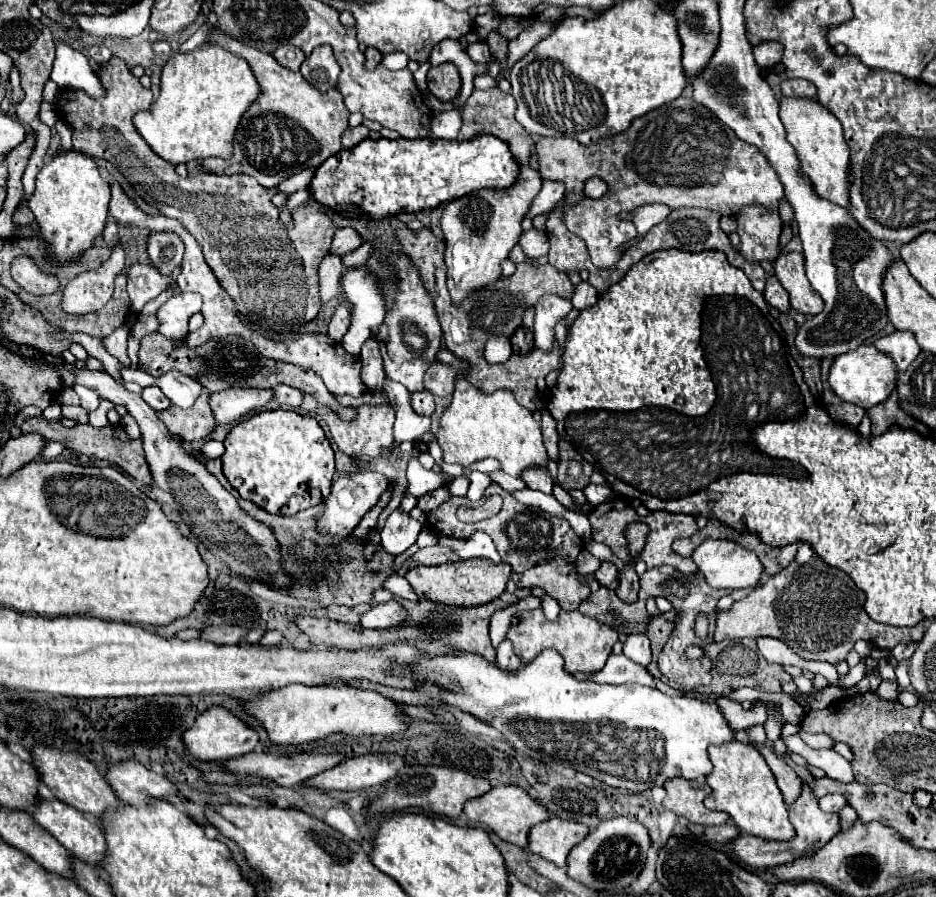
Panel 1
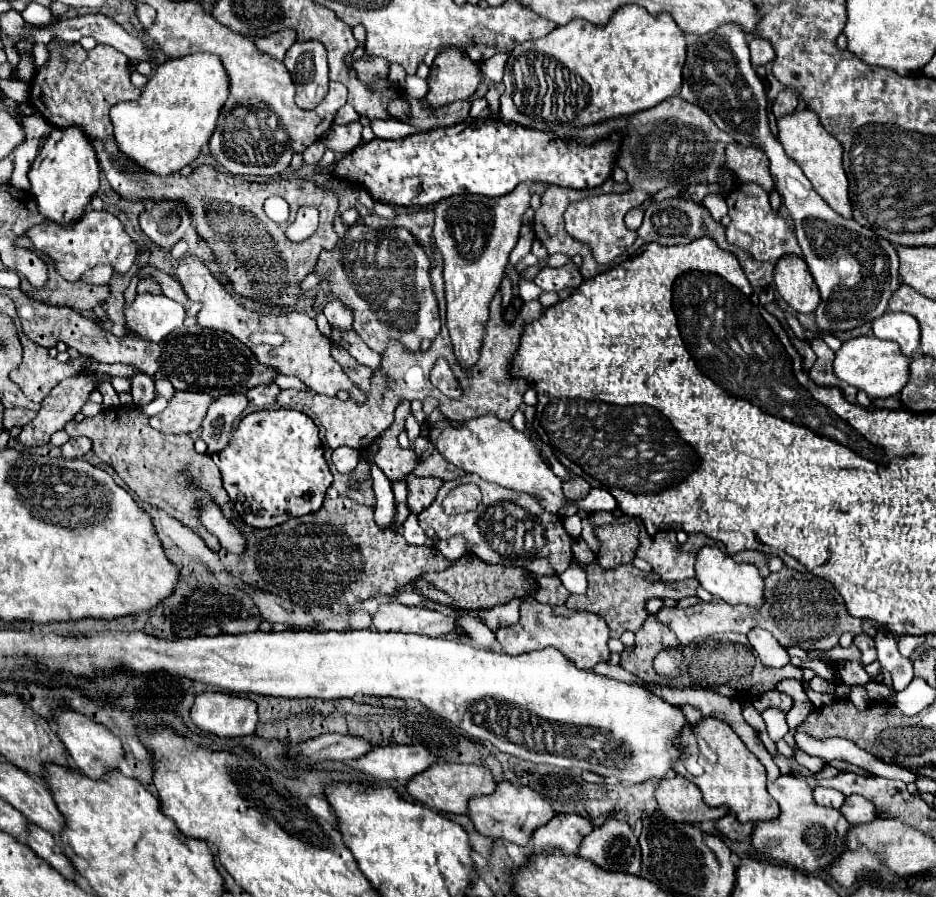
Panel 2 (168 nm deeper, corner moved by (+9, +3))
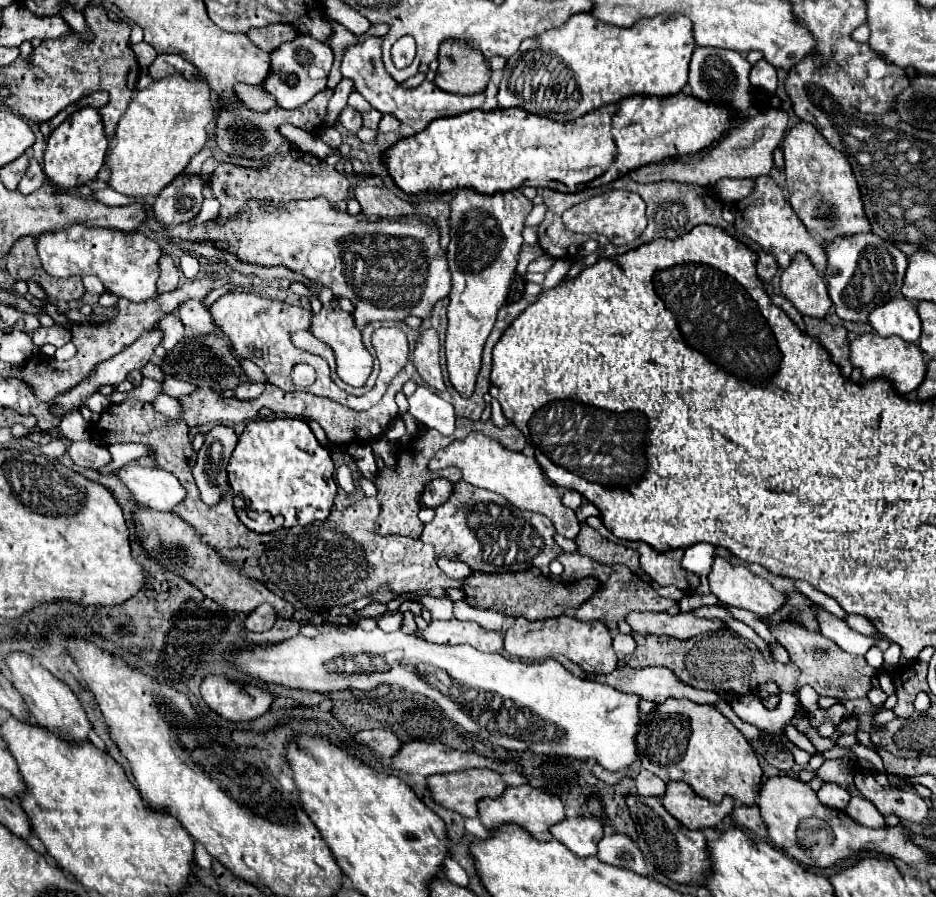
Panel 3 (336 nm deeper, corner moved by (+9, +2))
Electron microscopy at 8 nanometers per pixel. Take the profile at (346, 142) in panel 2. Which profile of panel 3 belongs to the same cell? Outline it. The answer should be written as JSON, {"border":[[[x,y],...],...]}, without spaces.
{"border":[[[346,106],[344,110],[342,110],[342,114],[340,114],[340,124],[350,132],[350,134],[356,134],[360,128],[362,128],[362,116],[360,116],[360,112],[356,112],[354,108],[350,108],[350,106]]]}

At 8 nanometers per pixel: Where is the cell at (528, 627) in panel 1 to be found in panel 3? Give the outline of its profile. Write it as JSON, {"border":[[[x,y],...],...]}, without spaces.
{"border":[[[570,614],[558,618],[528,622],[526,618],[514,618],[514,624],[504,632],[504,650],[514,658],[542,660],[548,656],[564,654],[572,662],[580,664],[586,672],[608,674],[616,668],[618,656],[612,650],[612,634],[602,622],[580,622]]]}

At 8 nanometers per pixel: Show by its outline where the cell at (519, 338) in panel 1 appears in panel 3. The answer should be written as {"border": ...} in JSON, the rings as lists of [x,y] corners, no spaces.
{"border":[[[515,275],[512,280],[510,291],[506,302],[508,304],[516,302],[523,297],[523,292],[525,291],[526,281],[524,281],[520,276]]]}

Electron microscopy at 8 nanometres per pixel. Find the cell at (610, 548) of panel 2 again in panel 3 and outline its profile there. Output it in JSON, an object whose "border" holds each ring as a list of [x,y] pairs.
{"border":[[[586,522],[580,524],[580,534],[576,536],[576,544],[578,544],[580,554],[584,554],[600,564],[610,566],[610,564],[620,562],[620,564],[634,568],[634,572],[638,572],[638,552],[602,538],[600,532],[590,528]]]}

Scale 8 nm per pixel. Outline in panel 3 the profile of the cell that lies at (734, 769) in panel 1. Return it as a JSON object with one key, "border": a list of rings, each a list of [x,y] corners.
{"border":[[[666,700],[664,704],[658,704],[654,712],[642,716],[638,748],[642,768],[664,782],[688,782],[698,796],[710,802],[720,802],[724,796],[730,796],[742,806],[756,804],[762,770],[754,748],[714,706],[698,706],[690,700]]]}

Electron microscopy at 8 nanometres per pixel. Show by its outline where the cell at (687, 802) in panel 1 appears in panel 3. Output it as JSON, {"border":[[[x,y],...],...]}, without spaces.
{"border":[[[670,782],[662,798],[662,806],[686,828],[702,830],[720,824],[734,808],[734,800],[726,796],[720,804],[712,804],[698,796],[686,782]]]}

